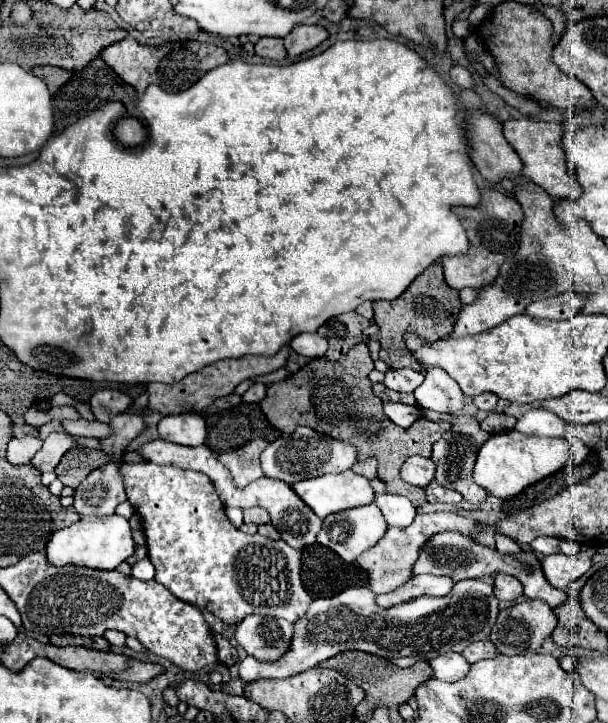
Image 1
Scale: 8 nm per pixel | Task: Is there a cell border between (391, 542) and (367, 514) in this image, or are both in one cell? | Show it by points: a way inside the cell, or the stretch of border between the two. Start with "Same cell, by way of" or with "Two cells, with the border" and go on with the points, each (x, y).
Two cells, with the border (355, 564), (358, 557), (364, 551), (374, 547), (384, 537), (389, 526)

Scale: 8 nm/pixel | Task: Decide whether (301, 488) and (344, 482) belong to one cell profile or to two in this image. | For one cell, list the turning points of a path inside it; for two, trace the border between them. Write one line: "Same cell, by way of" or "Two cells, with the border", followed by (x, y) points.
Same cell, by way of (322, 485)

